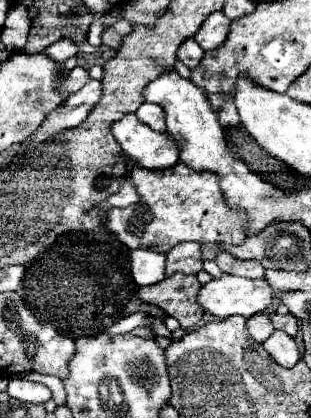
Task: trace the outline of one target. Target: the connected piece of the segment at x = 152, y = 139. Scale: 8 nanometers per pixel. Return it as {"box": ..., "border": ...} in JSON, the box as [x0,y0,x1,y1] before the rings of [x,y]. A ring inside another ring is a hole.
{"box":[112,114,178,170],"border":[[[128,114],[112,124],[112,136],[122,150],[144,168],[158,170],[178,162],[178,152],[172,142],[164,134],[148,128],[134,114]]]}

